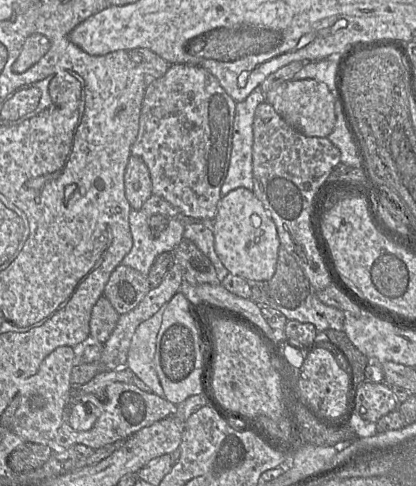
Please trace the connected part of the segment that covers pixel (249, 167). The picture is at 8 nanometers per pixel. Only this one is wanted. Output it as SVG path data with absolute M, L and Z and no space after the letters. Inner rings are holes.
M260 88L236 103L233 142L227 176L221 187L222 197L237 188L253 190L253 122L256 108L265 102Z

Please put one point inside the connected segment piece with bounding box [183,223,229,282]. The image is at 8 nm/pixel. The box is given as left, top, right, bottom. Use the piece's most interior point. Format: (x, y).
(201, 234)

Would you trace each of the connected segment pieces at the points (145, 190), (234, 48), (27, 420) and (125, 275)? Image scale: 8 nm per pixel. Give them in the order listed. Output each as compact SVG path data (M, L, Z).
M131 155L124 175L125 195L133 210L141 210L152 194L152 181L144 161Z
M250 21L234 29L215 29L191 39L186 51L197 58L222 62L264 53L275 49L282 41L278 31L255 27Z
M70 346L53 350L41 363L37 373L27 379L17 393L20 404L16 410L10 430L24 442L53 445L55 434L62 423L63 411L71 396L71 371L75 353Z
M120 264L111 274L103 296L123 315L136 308L150 290L148 276Z

